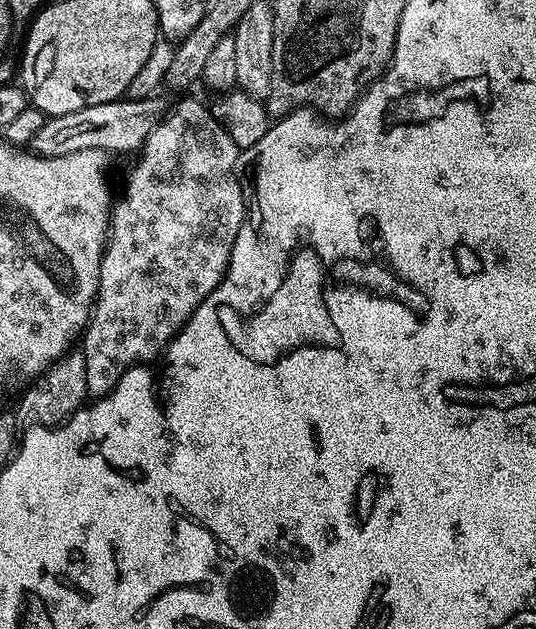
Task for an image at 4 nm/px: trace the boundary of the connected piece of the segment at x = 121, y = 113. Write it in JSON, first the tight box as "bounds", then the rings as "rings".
{"bounds":[28,93,172,156],"rings":[[[164,93],[150,95],[142,99],[115,99],[101,105],[90,105],[75,112],[49,116],[40,133],[28,144],[29,150],[35,155],[68,156],[72,153],[82,152],[84,149],[100,149],[107,153],[114,151],[137,152],[148,133],[159,124],[172,106]]]}

